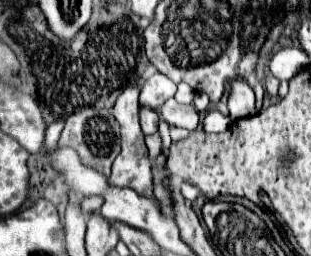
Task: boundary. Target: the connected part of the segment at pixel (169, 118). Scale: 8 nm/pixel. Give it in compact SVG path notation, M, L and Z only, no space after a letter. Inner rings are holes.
M168 99L158 113L162 119L174 127L184 127L188 131L194 131L198 127L198 117L196 114L190 114L190 105L180 105L176 99Z

